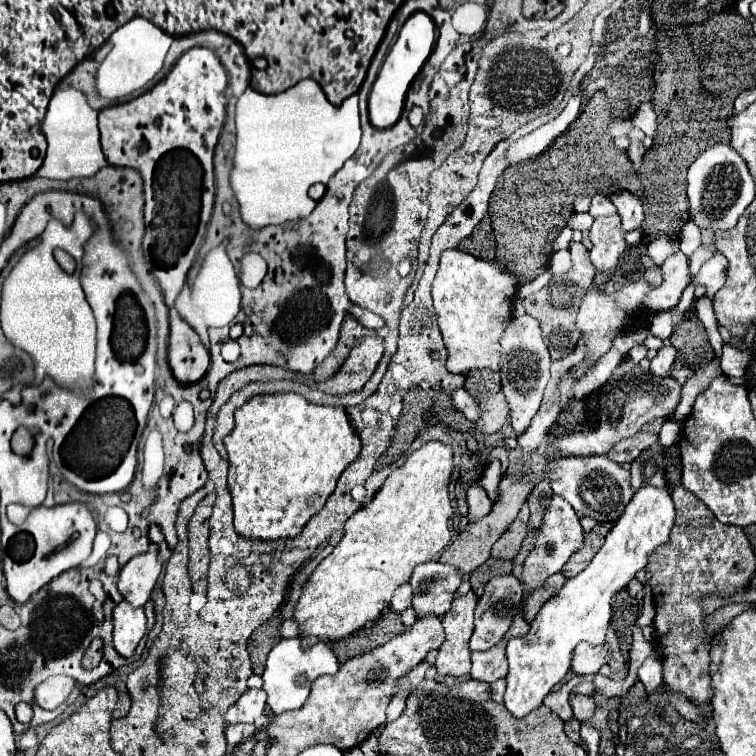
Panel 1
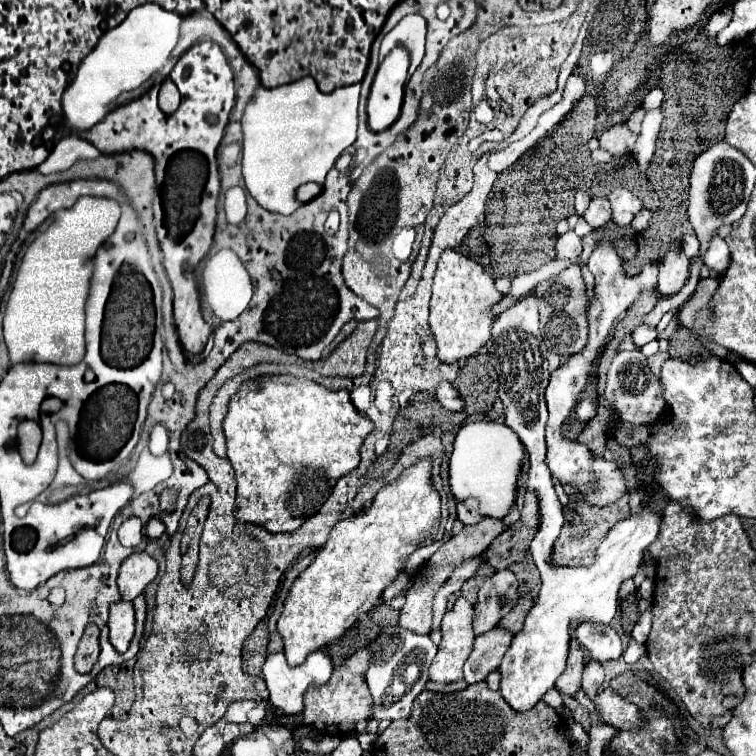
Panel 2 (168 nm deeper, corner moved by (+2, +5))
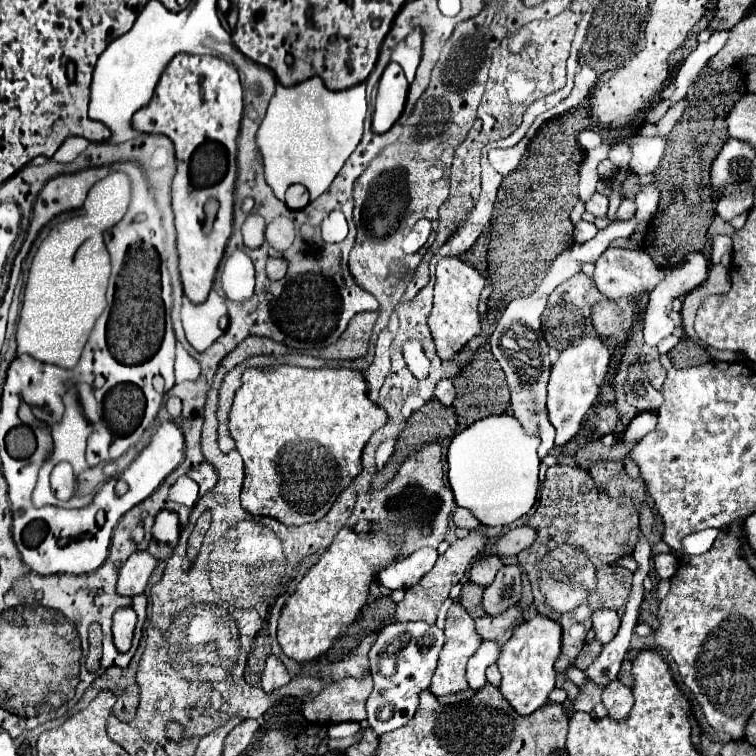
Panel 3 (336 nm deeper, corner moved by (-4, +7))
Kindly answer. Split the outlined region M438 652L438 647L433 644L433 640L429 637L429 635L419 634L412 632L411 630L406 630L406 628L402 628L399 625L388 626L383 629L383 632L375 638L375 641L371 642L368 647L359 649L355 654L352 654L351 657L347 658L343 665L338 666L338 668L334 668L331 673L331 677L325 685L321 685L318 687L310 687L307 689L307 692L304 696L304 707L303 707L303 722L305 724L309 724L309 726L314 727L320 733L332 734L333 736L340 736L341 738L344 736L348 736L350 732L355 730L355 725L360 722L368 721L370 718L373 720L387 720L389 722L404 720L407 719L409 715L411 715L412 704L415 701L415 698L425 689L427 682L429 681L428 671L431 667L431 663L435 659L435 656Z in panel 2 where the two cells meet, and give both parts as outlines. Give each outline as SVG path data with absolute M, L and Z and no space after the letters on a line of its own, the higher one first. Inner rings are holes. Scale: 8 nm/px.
M395 625L384 628L375 641L369 644L368 649L372 656L365 672L365 680L373 698L370 718L389 722L407 719L411 715L415 698L429 681L428 671L438 647L429 635Z
M368 647L359 649L347 658L343 665L334 668L325 685L310 687L304 696L303 722L320 733L333 736L348 736L355 725L370 719L373 698L366 684L365 672L369 667L372 653Z

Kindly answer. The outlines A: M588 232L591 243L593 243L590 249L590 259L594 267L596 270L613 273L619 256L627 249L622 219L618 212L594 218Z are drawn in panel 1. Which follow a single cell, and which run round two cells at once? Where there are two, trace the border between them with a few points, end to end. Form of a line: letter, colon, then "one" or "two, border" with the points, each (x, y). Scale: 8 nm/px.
A: one

